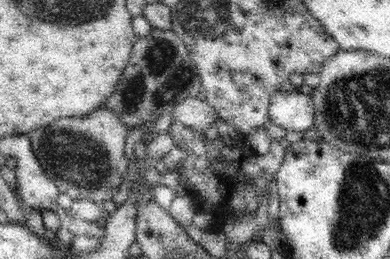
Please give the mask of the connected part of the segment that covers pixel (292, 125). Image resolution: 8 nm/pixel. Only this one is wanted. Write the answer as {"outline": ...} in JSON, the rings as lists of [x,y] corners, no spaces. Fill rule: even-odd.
{"outline":[[[294,88],[289,91],[279,90],[270,97],[270,103],[267,116],[271,124],[298,133],[313,127],[315,108],[309,94],[303,94]]]}

